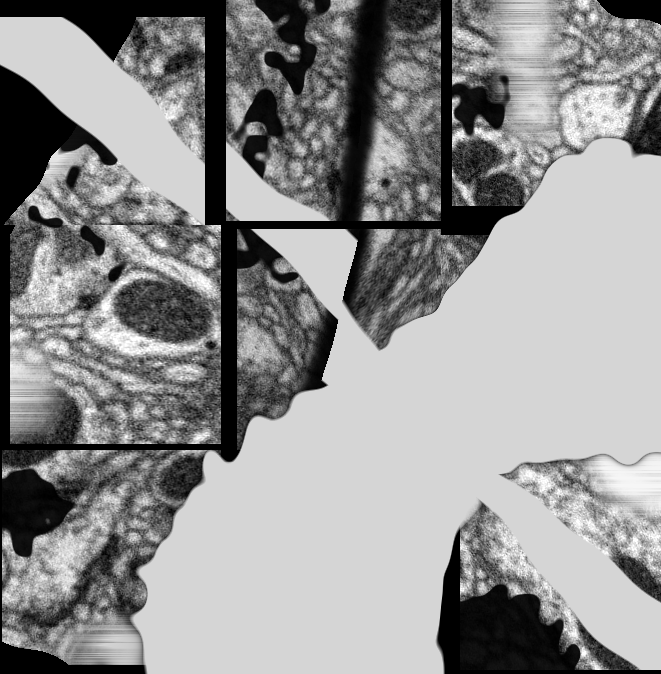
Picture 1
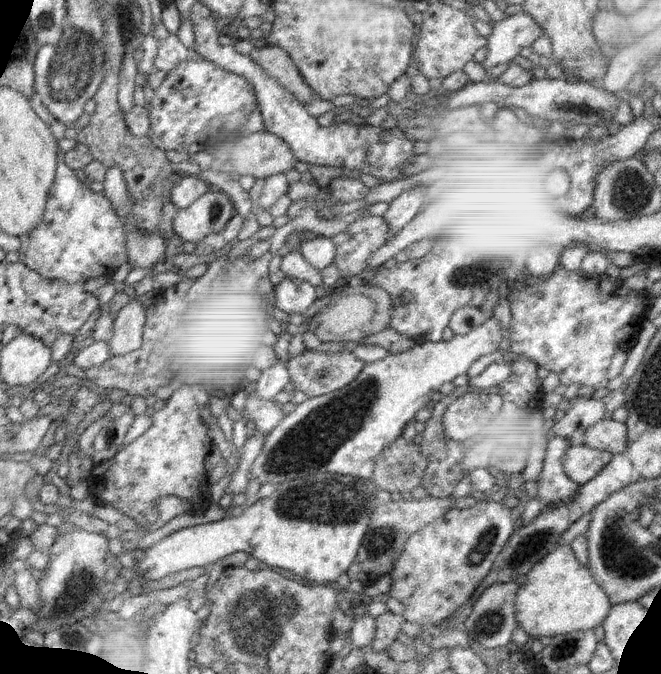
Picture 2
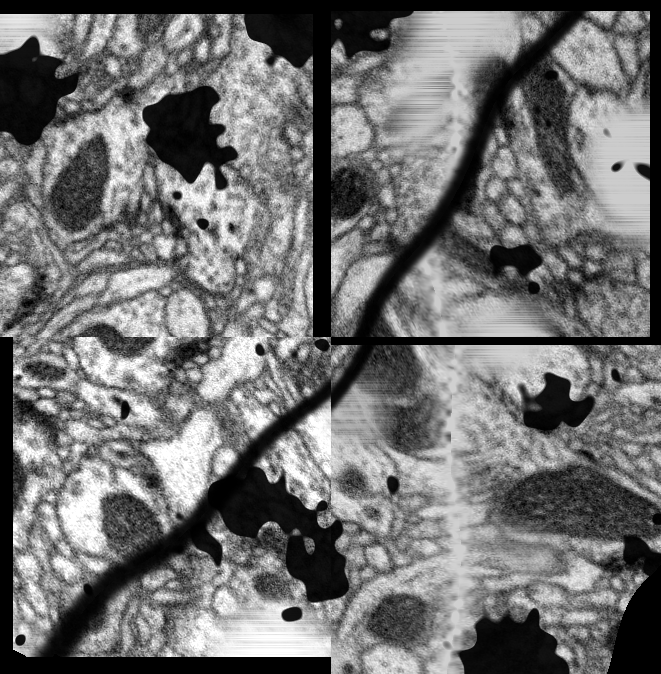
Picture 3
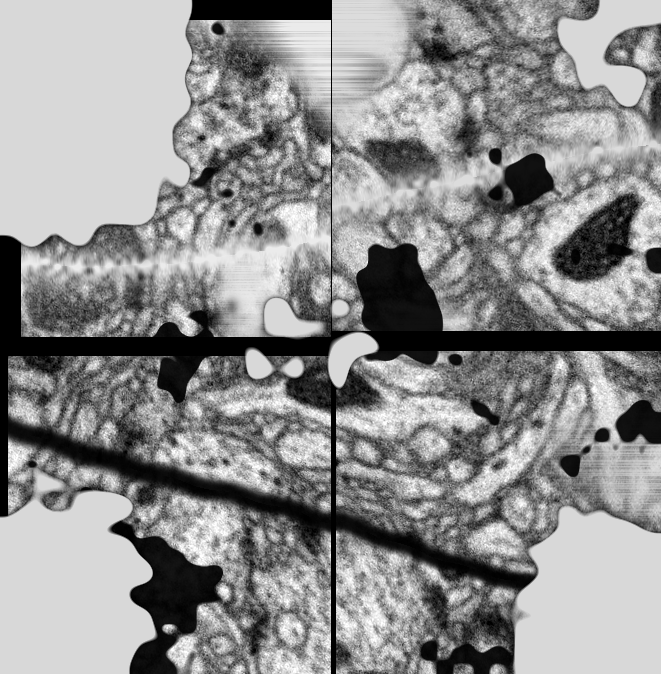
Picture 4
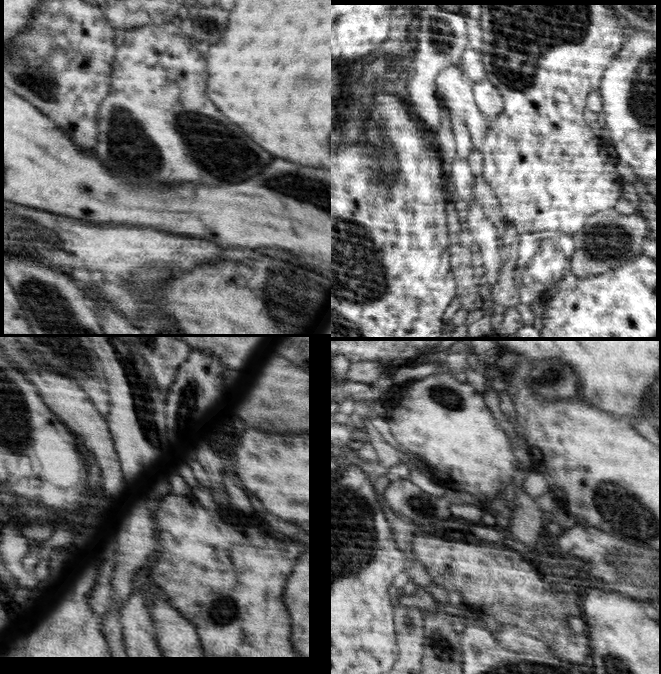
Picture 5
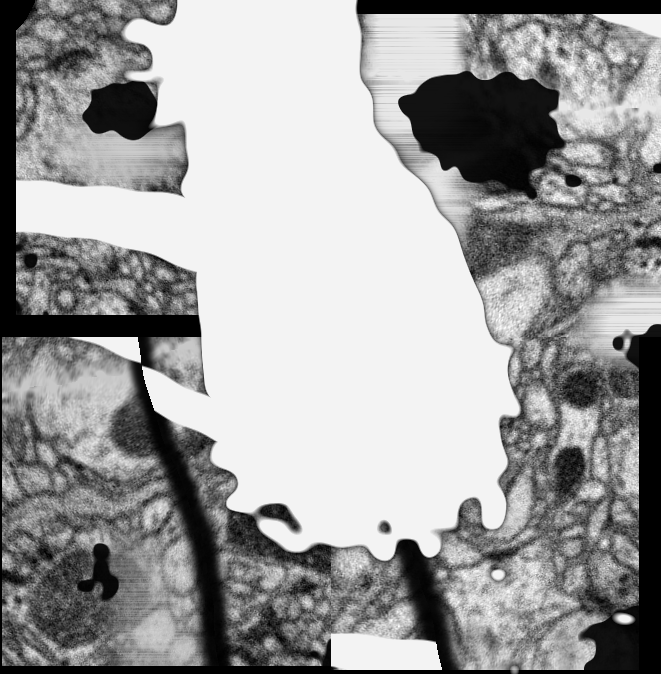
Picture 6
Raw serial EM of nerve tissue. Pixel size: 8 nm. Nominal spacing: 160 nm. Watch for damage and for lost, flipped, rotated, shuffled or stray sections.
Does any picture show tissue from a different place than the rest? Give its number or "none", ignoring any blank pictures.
5

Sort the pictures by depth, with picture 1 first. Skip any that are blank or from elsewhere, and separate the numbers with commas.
1, 3, 6, 4, 2

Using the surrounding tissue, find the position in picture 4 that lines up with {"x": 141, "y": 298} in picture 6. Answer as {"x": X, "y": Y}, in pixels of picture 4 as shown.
{"x": 254, "y": 527}

